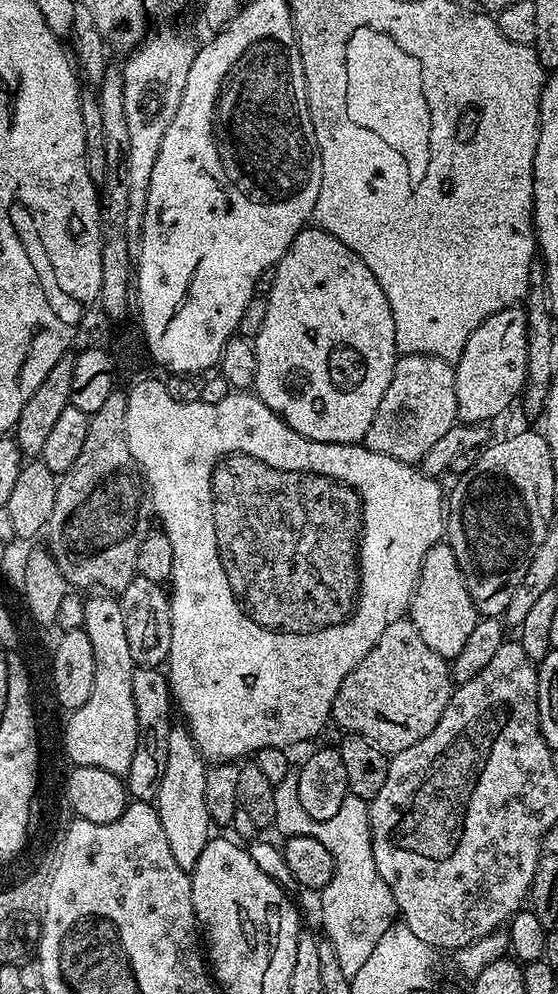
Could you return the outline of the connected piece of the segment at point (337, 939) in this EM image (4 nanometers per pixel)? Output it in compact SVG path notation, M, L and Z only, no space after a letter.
M290 770L282 782L274 785L272 824L281 832L281 837L316 836L318 842L330 850L330 858L334 858L334 874L318 893L320 924L324 927L323 937L334 946L334 954L338 954L342 971L349 978L362 970L370 954L374 954L378 938L382 938L382 934L386 934L386 930L390 930L390 926L398 920L394 894L390 886L386 886L382 874L378 874L378 866L374 862L368 805L369 801L349 794L342 798L342 806L338 806L331 818L315 820L306 814L298 798L295 771Z

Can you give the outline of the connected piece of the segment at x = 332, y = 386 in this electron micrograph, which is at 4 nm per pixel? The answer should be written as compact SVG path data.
M315 226L304 227L294 237L275 270L274 286L266 293L266 318L254 338L255 395L298 434L314 442L359 444L378 414L378 402L390 386L398 359L390 302L386 302L378 278L370 274L370 266L334 234Z

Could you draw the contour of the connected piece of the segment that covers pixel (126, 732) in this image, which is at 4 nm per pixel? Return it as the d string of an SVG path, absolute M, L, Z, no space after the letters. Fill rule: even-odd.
M92 594L84 600L84 633L94 646L94 686L82 706L71 709L68 725L62 728L64 755L76 766L98 766L110 774L127 777L138 738L138 714L134 714L134 690L130 678L137 665L130 658L125 621L119 599Z

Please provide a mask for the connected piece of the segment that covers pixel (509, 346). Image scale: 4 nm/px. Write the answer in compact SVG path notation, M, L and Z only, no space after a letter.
M503 308L498 314L490 314L474 334L466 342L460 359L455 361L456 393L458 394L457 417L466 424L488 424L495 416L500 416L512 404L512 399L523 393L524 385L528 383L528 327L524 308Z

